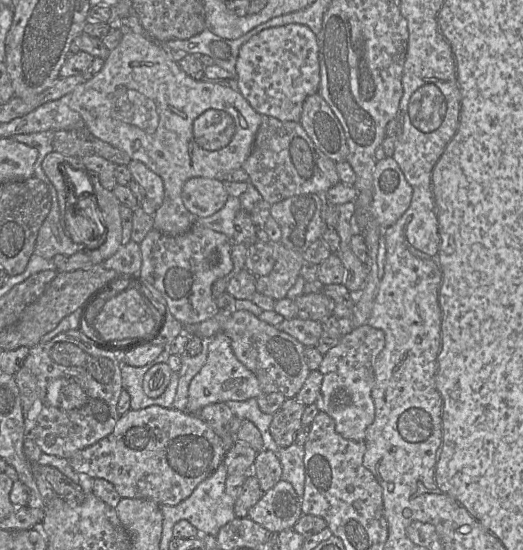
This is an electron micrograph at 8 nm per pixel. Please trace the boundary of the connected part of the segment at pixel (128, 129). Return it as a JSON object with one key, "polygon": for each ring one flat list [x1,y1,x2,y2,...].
{"polygon":[[129,30,123,31,120,43,110,51,103,68,71,92,69,107,80,114,90,134,126,152,132,160,142,162,161,177,164,197,153,214,153,223,156,230,169,236,185,233,195,222,182,201,184,183,193,177,226,181,225,175,242,168,262,117,239,90,191,78,172,60,162,44]]}

